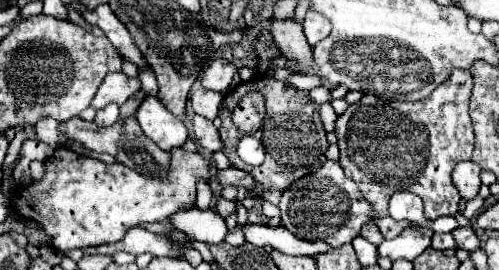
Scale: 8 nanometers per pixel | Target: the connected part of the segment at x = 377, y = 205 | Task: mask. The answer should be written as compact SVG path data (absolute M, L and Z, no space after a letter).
M453 70L451 78L443 82L427 100L417 102L391 102L379 100L377 96L365 94L359 102L351 104L335 122L335 134L339 144L339 164L345 174L359 186L361 194L371 202L375 224L379 226L383 238L395 238L405 228L415 226L409 220L393 220L387 212L389 198L399 190L411 190L421 196L425 204L425 218L437 220L441 216L455 216L459 210L459 192L451 180L451 172L457 162L469 160L473 152L473 128L469 118L469 94L473 88L473 76L469 70Z

